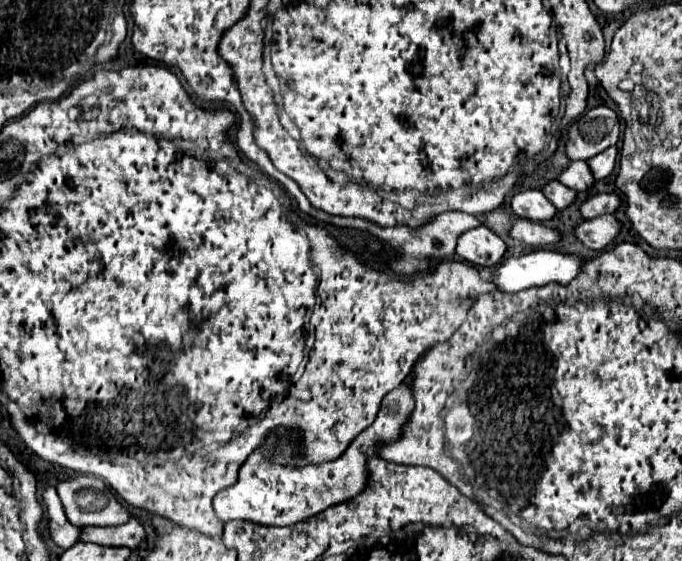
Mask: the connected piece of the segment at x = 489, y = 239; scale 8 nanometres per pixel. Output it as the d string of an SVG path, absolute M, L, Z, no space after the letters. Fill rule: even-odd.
M477 226L459 236L455 254L473 266L495 266L501 262L505 250L505 242L495 232L485 226Z

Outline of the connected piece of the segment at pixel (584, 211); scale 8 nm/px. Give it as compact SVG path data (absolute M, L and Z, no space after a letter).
M591 194L579 208L581 216L585 220L595 218L595 216L603 216L603 214L613 214L619 208L621 200L617 194Z

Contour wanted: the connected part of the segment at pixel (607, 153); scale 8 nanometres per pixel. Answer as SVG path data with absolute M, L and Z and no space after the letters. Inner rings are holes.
M615 146L603 150L601 154L597 154L593 158L589 158L587 166L589 166L589 170L593 170L593 178L595 180L607 178L615 168L615 158L617 158L617 148Z

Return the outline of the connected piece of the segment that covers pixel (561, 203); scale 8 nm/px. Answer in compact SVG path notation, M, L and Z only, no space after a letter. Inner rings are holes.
M555 180L547 182L541 192L547 196L547 200L549 200L557 210L567 208L567 206L575 200L575 196L577 196L573 190L569 190L567 186L561 186L561 182L555 182Z

